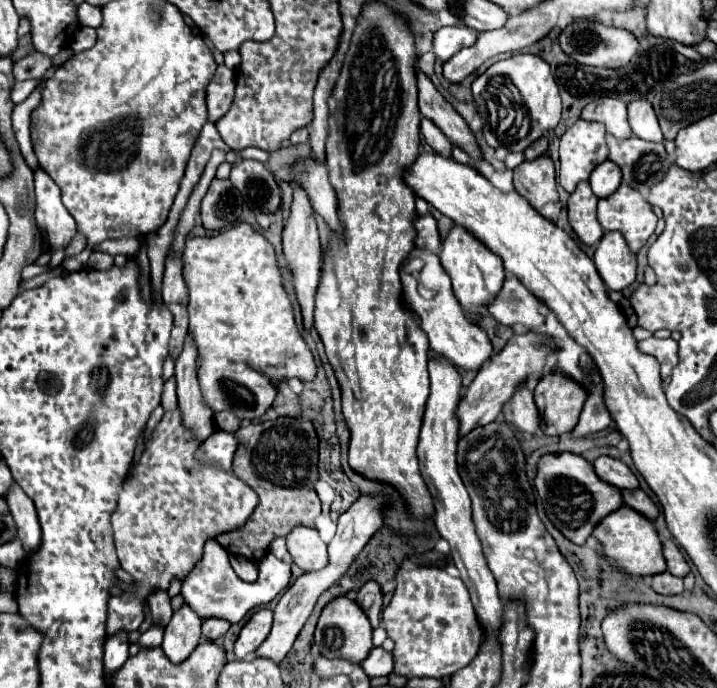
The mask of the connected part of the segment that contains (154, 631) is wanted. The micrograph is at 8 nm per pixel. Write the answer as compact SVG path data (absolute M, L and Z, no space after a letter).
M152 623L148 627L148 631L144 631L140 635L140 647L158 647L162 643L162 625L160 623Z

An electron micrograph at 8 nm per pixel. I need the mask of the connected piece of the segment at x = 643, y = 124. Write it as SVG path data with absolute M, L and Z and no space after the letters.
M644 99L632 101L628 105L628 119L630 119L630 127L632 133L644 141L654 141L654 143L662 143L662 131L656 119L656 113L652 109L652 105Z

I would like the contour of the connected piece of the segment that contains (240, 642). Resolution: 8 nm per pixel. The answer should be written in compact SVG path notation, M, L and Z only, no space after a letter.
M260 609L256 611L250 621L242 627L238 639L236 639L236 645L234 645L234 651L236 651L236 657L246 657L248 653L254 653L260 643L268 637L270 633L270 627L272 627L272 611L270 609Z

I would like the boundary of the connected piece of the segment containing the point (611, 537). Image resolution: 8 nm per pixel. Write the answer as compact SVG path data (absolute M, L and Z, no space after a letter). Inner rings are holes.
M638 487L632 491L622 491L624 503L616 513L606 515L600 525L596 525L596 529L592 531L592 535L604 545L604 555L608 557L610 563L626 569L630 575L656 575L666 571L666 559L662 555L662 541L658 537L656 525L652 523L652 519L656 519L658 515L658 507L656 503ZM636 511L644 513L648 519L644 519L644 515L636 515Z

